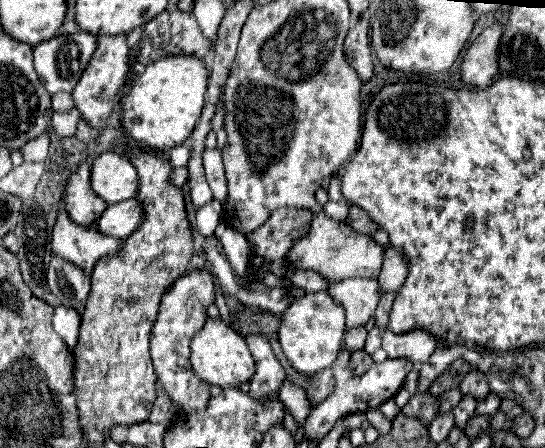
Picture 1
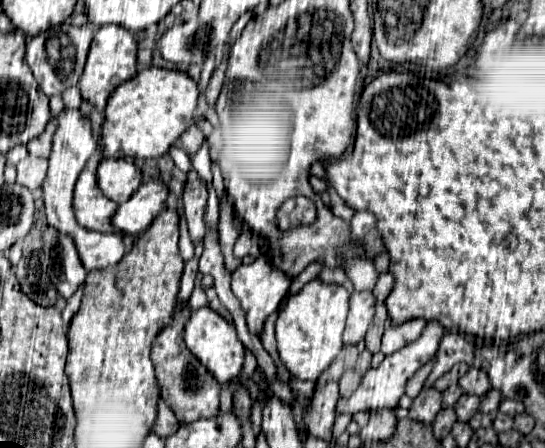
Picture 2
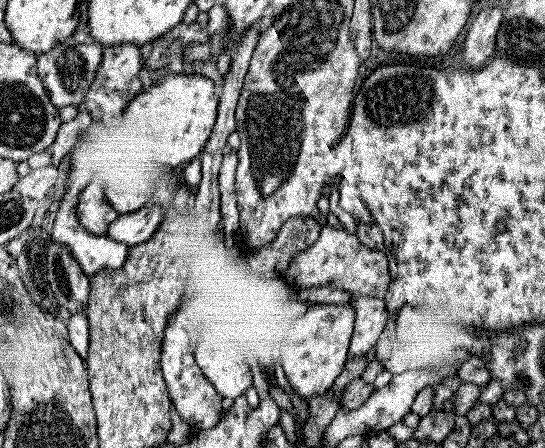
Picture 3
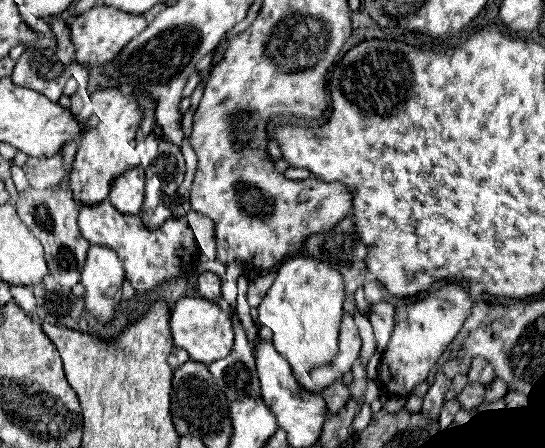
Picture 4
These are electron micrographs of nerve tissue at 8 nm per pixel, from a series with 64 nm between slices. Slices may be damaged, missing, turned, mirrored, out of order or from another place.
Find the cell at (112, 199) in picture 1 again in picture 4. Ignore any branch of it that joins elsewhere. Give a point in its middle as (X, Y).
(126, 195)

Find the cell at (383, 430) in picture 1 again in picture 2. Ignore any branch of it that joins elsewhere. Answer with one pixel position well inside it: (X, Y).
(383, 423)

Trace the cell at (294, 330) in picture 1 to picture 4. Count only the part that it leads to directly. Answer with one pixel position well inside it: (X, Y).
(299, 314)

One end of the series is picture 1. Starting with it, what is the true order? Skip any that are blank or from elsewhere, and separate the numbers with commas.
1, 3, 2, 4

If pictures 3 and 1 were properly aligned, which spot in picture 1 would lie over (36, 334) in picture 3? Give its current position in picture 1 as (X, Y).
(24, 318)

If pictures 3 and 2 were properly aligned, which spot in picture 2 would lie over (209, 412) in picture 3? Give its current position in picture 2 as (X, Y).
(199, 400)

